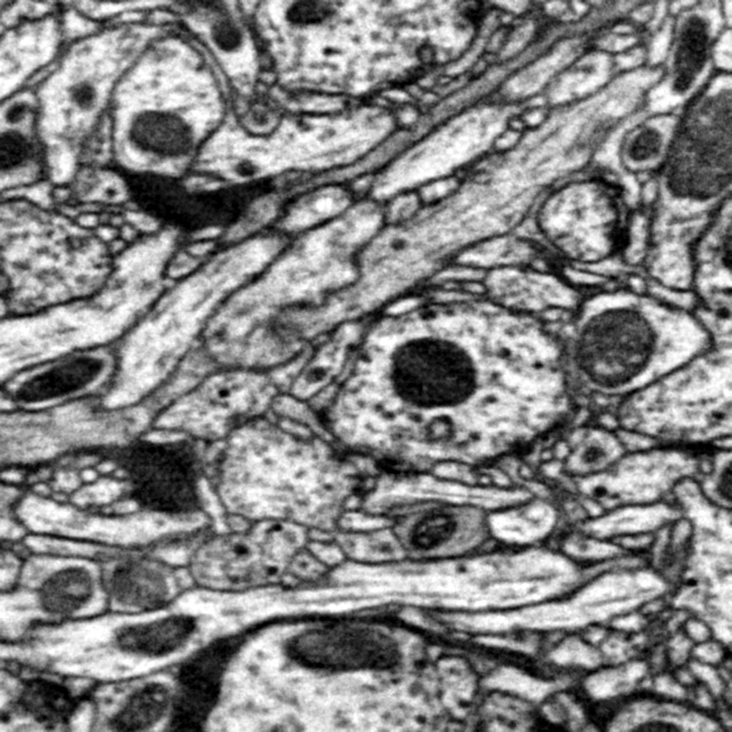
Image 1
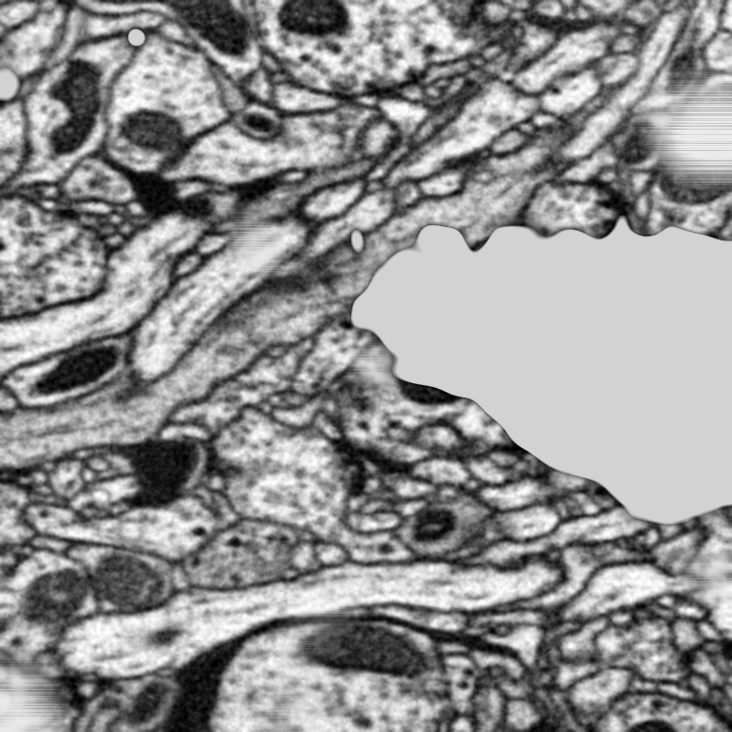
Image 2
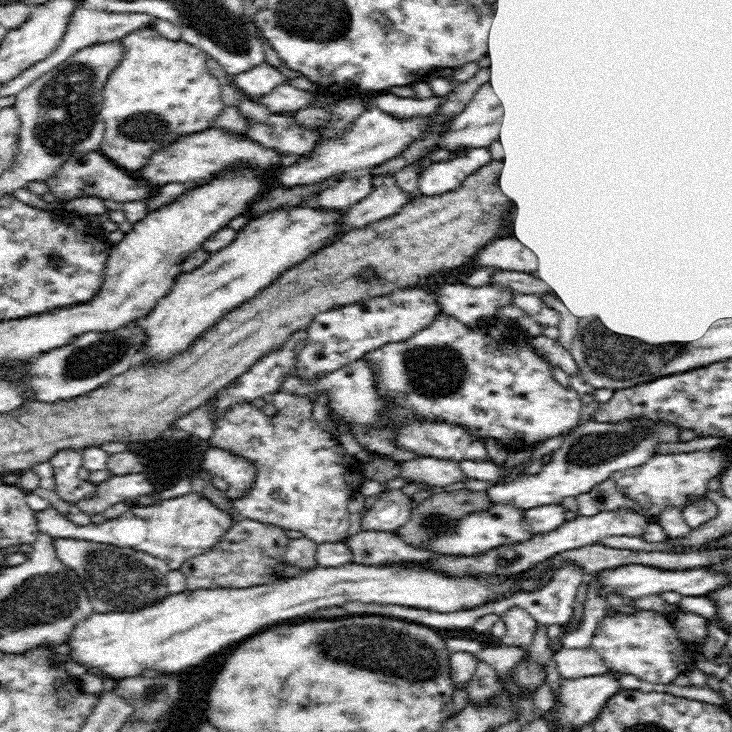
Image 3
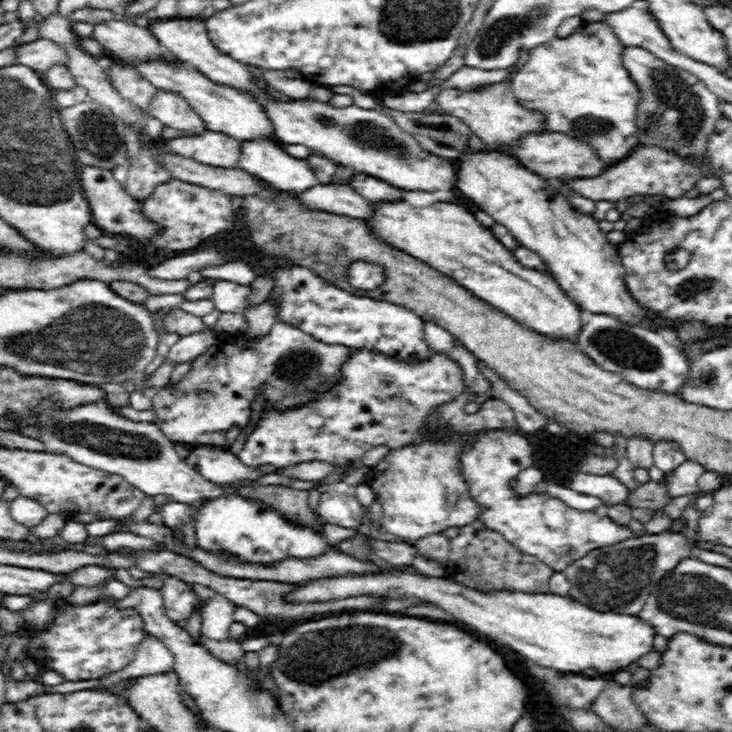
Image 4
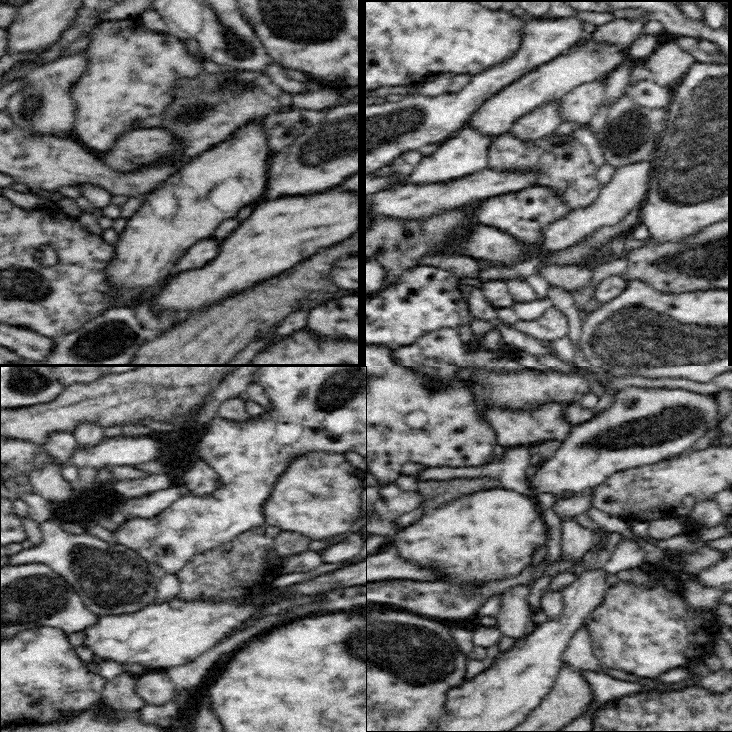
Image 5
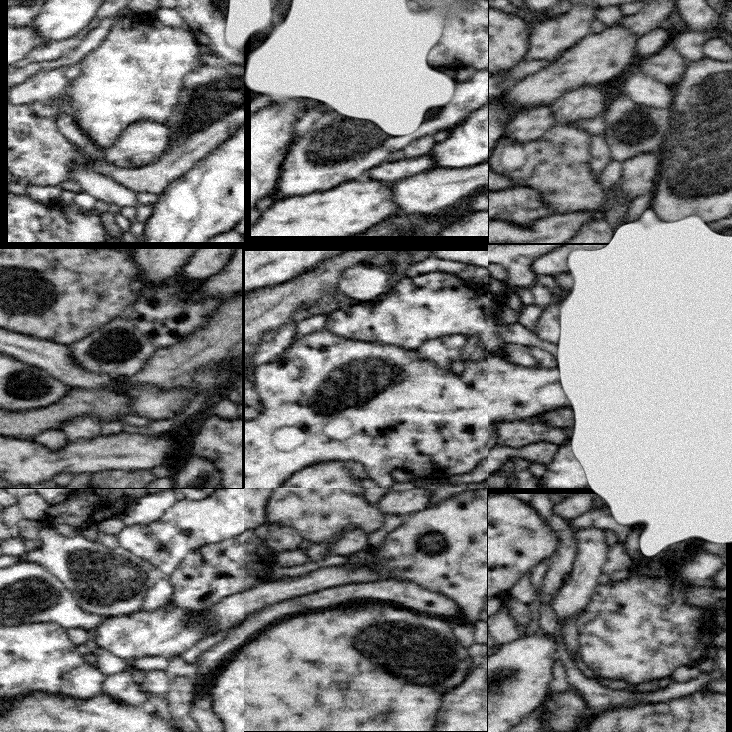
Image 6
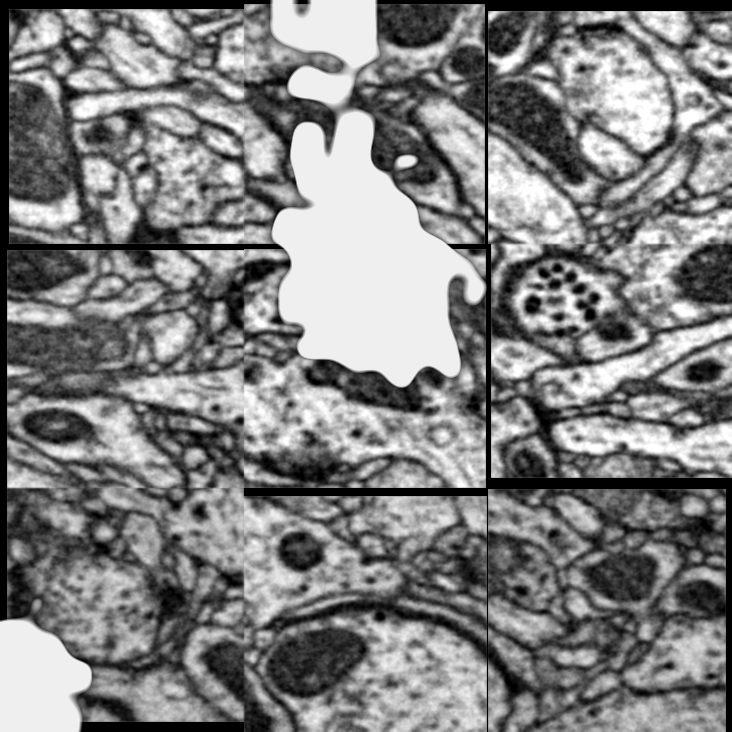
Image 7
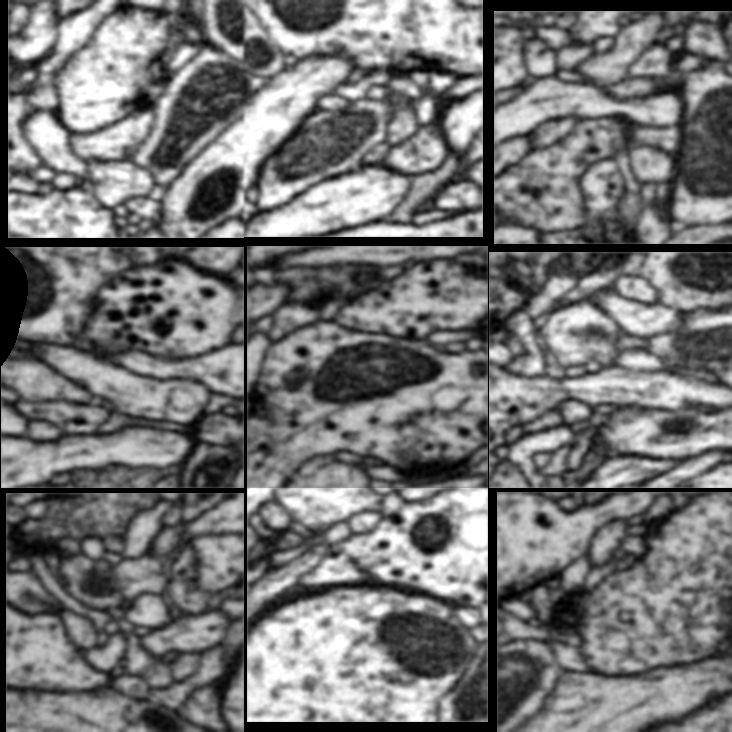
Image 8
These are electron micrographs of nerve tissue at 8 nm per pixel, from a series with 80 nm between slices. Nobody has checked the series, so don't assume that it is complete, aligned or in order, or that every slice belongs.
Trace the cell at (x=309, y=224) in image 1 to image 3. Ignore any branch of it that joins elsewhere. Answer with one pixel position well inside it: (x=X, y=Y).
(x=347, y=193)

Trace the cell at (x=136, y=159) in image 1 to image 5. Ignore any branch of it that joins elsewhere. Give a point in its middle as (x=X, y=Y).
(x=131, y=73)

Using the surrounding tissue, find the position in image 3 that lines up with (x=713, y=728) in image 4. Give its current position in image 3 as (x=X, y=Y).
(x=18, y=728)

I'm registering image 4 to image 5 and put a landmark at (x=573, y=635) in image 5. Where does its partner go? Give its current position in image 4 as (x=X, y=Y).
(x=159, y=637)

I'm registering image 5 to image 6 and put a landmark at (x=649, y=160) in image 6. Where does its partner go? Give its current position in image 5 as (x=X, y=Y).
(x=644, y=162)

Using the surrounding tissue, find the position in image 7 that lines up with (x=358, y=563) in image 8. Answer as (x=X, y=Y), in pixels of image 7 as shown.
(x=375, y=581)

